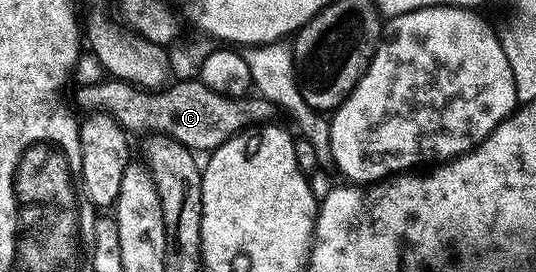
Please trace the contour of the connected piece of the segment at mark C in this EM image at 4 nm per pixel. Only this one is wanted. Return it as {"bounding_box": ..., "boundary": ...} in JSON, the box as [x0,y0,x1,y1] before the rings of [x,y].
{"bounding_box":[77,77,277,153],"boundary":[[[119,77],[106,80],[81,88],[77,93],[78,105],[87,109],[86,112],[112,117],[127,133],[164,134],[195,153],[211,153],[238,132],[270,122],[277,114],[276,106],[263,97],[227,98],[203,85],[199,79],[178,80],[158,91],[138,88]]]}

